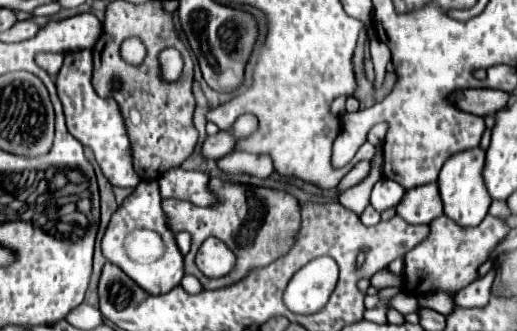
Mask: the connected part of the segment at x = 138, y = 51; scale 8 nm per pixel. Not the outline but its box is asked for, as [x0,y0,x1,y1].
[121,37,145,65]

